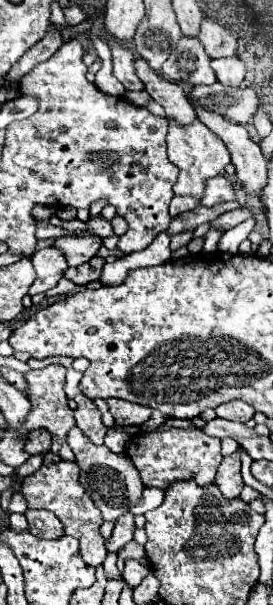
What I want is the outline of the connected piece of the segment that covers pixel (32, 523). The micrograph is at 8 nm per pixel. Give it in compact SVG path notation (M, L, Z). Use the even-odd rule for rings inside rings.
M27 510L25 518L29 522L29 532L37 538L45 538L45 540L57 540L65 534L63 524L57 520L57 516L53 516L53 512L47 510Z

